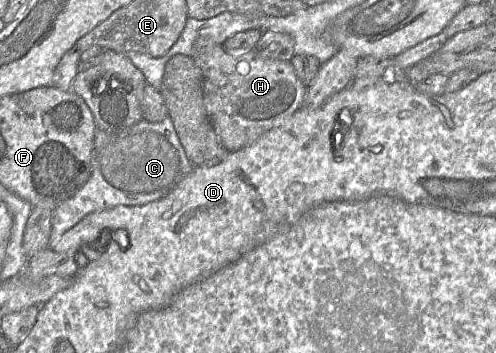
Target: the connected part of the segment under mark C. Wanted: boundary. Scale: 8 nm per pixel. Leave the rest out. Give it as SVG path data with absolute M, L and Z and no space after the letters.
M170 117L159 122L143 119L117 131L97 128L90 178L72 197L52 210L51 242L93 212L119 205L142 206L166 197L194 168Z

